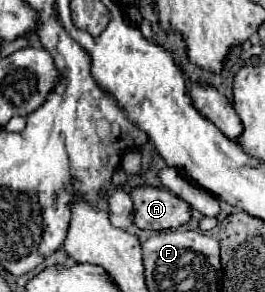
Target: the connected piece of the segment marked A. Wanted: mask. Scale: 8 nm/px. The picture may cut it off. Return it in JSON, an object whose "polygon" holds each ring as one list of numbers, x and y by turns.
{"polygon":[[141,186,131,192,135,226,143,230,171,230,191,220,191,206,167,188]]}

